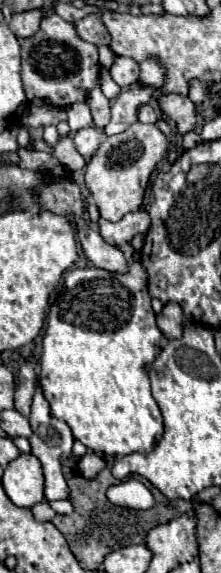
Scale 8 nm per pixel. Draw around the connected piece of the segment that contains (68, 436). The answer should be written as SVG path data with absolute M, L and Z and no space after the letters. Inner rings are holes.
M36 387L30 425L32 425L32 431L34 431L32 437L30 437L30 447L32 447L32 455L38 457L38 461L42 463L42 469L44 469L44 479L46 479L44 493L46 493L46 499L48 501L52 501L52 499L68 499L68 485L66 485L66 479L62 475L62 461L66 457L70 457L70 453L72 453L74 435L72 435L70 427L64 421L52 417L50 403L44 399L42 387Z

